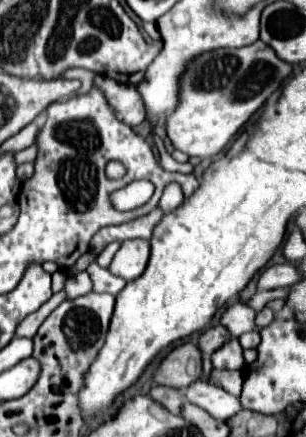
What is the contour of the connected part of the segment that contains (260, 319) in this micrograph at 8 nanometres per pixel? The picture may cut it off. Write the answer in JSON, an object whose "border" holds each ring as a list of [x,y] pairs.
{"border":[[[265,306],[257,315],[255,331],[260,332],[265,326],[268,326],[274,319],[272,310]]]}

